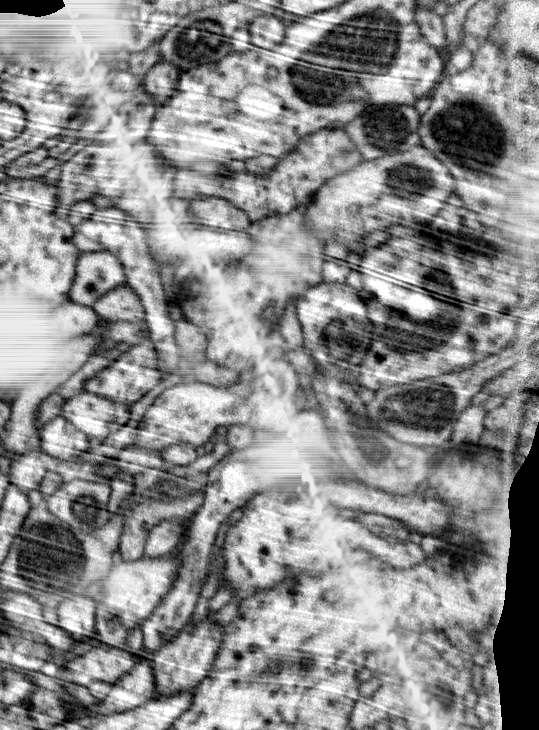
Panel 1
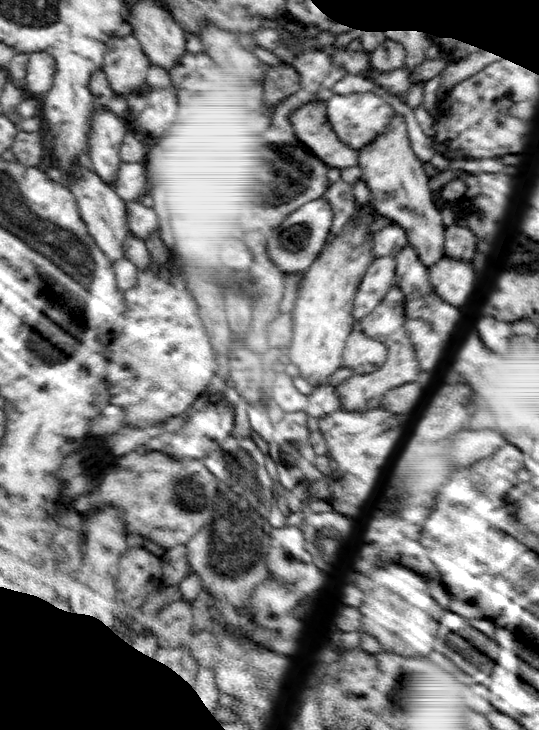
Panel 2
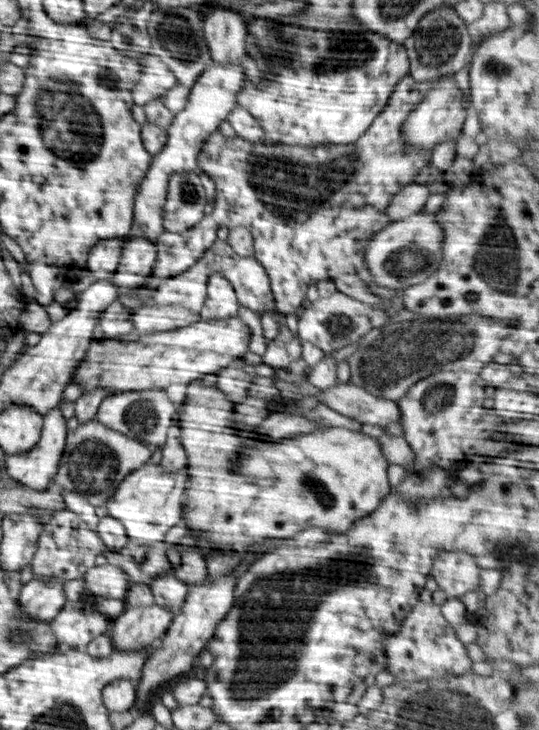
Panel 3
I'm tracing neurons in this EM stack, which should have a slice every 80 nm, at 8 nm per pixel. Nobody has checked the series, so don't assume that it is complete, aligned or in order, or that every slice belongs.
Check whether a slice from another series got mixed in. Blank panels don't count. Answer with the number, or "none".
none

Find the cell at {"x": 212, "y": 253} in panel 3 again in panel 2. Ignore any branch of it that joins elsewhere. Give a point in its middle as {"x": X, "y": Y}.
{"x": 362, "y": 392}

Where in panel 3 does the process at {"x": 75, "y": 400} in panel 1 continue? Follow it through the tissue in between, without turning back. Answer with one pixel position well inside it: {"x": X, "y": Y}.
{"x": 151, "y": 319}

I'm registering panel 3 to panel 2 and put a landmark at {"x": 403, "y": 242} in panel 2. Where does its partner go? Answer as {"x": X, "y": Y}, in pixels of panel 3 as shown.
{"x": 110, "y": 315}

